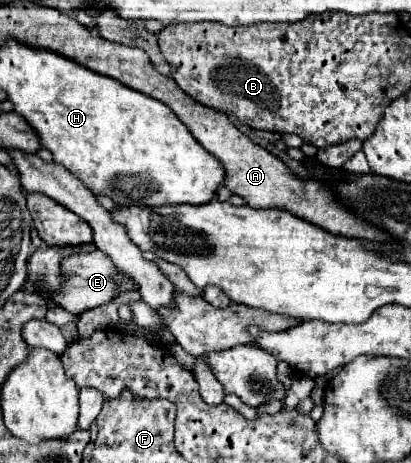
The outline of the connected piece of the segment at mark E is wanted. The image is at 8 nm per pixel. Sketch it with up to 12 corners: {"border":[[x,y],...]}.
{"border":[[98,249],[66,259],[54,301],[70,313],[110,303],[138,283]]}

